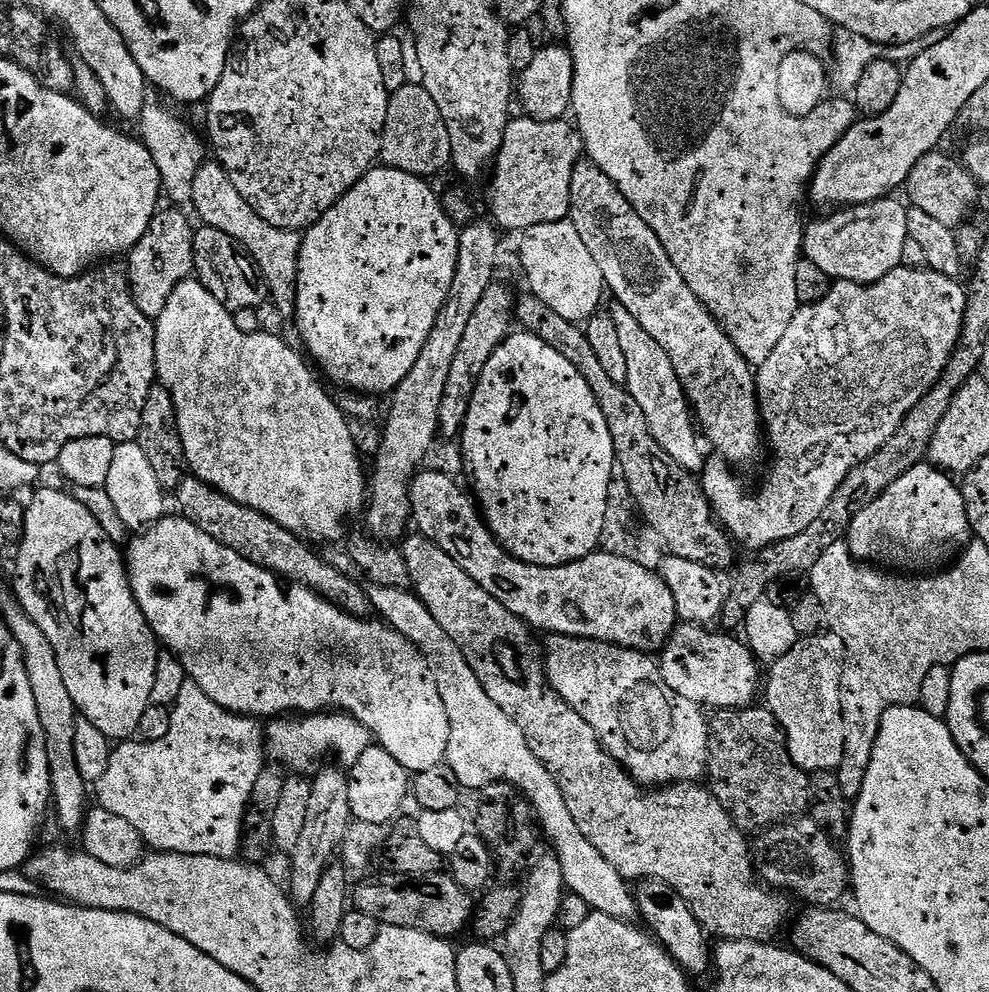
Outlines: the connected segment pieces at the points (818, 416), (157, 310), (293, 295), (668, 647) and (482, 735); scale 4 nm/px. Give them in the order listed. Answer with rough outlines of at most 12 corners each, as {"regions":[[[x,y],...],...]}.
{"regions":[[[901,266],[800,305],[754,372],[764,489],[723,458],[751,550],[822,514],[936,385],[970,296]],[[157,211],[126,256],[134,300],[152,321],[193,275],[196,228]],[[218,162],[191,207],[247,250],[280,308],[297,307],[300,232],[270,226]],[[695,623],[658,660],[703,708],[749,707],[761,665],[741,639]],[[374,584],[383,623],[432,668],[446,763],[465,790],[513,784],[565,889],[635,921],[629,881],[578,830],[560,783],[415,591]]]}

